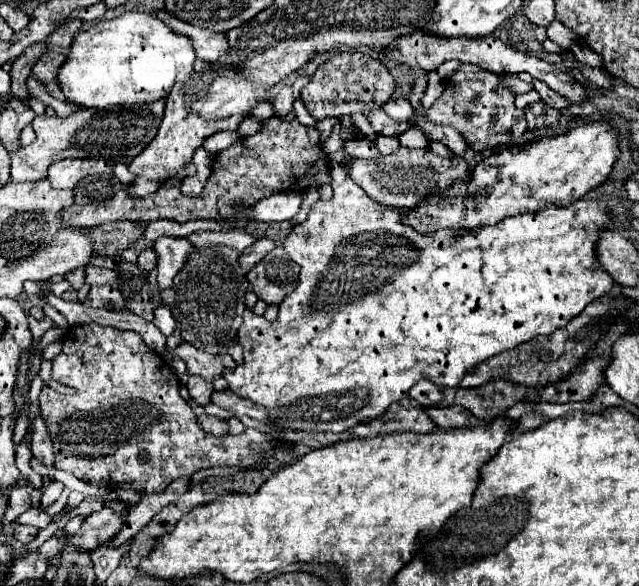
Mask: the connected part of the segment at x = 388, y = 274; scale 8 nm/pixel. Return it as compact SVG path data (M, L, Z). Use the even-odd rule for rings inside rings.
M340 123L334 124L332 133L326 138L326 152L332 162L332 190L334 196L328 201L319 200L312 206L310 214L302 224L296 224L292 234L284 240L284 250L290 254L290 258L300 266L302 280L298 282L296 290L286 296L286 300L280 304L278 320L272 324L264 316L256 316L252 310L244 310L244 322L238 330L238 344L243 347L244 364L236 366L234 370L226 370L224 378L230 386L230 390L242 398L254 400L254 404L260 404L268 408L270 424L276 428L292 428L292 430L306 430L306 432L344 432L352 426L374 420L380 414L388 410L390 404L400 402L408 396L410 388L426 378L432 380L438 386L458 386L460 380L468 370L472 370L476 364L484 362L490 356L496 356L504 350L512 350L514 346L528 342L536 336L548 336L554 330L566 326L570 318L578 316L590 302L598 300L600 296L608 294L614 280L606 272L606 268L596 260L596 242L598 232L608 228L610 212L608 206L596 200L578 200L572 206L544 206L534 214L520 214L510 216L498 222L496 226L484 226L478 230L462 230L462 234L452 234L450 230L438 230L434 234L418 234L416 230L400 224L398 212L390 210L378 202L374 202L366 192L342 170L342 158L346 158L346 150L342 146L340 138Z

